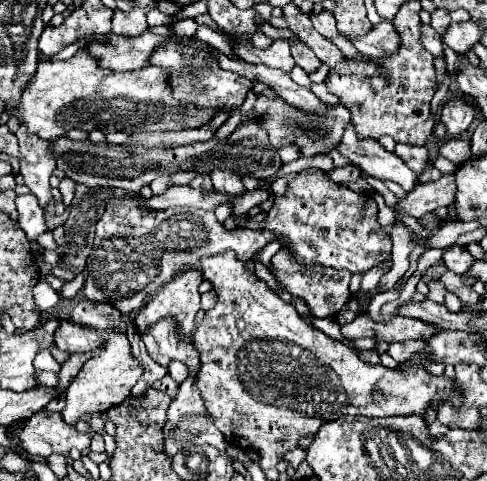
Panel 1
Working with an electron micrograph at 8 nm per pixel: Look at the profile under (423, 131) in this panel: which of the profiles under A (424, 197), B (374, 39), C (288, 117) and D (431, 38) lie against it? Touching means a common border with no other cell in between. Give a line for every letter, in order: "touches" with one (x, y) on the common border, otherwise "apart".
A: apart
B: touches (396, 50)
C: touches (347, 110)
D: touches (422, 44)

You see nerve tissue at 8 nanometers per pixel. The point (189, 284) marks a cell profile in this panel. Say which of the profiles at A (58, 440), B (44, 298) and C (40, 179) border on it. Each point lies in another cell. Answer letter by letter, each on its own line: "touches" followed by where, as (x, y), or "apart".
A: apart
B: apart
C: apart

